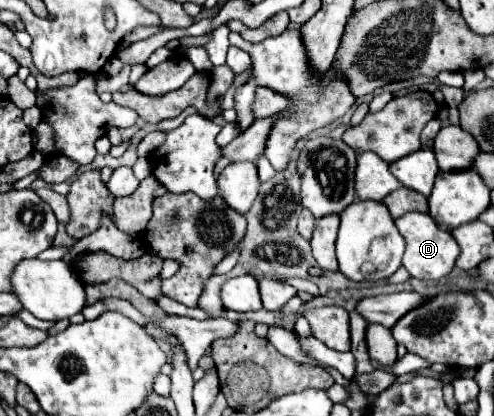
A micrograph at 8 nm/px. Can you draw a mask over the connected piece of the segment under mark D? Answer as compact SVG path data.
M417 212L403 214L401 218L395 220L395 224L407 244L405 254L403 254L403 266L413 278L439 280L439 278L449 276L449 272L453 270L455 260L459 258L459 252L461 252L459 244L455 242L455 238L449 232L439 230L429 214L417 214Z

